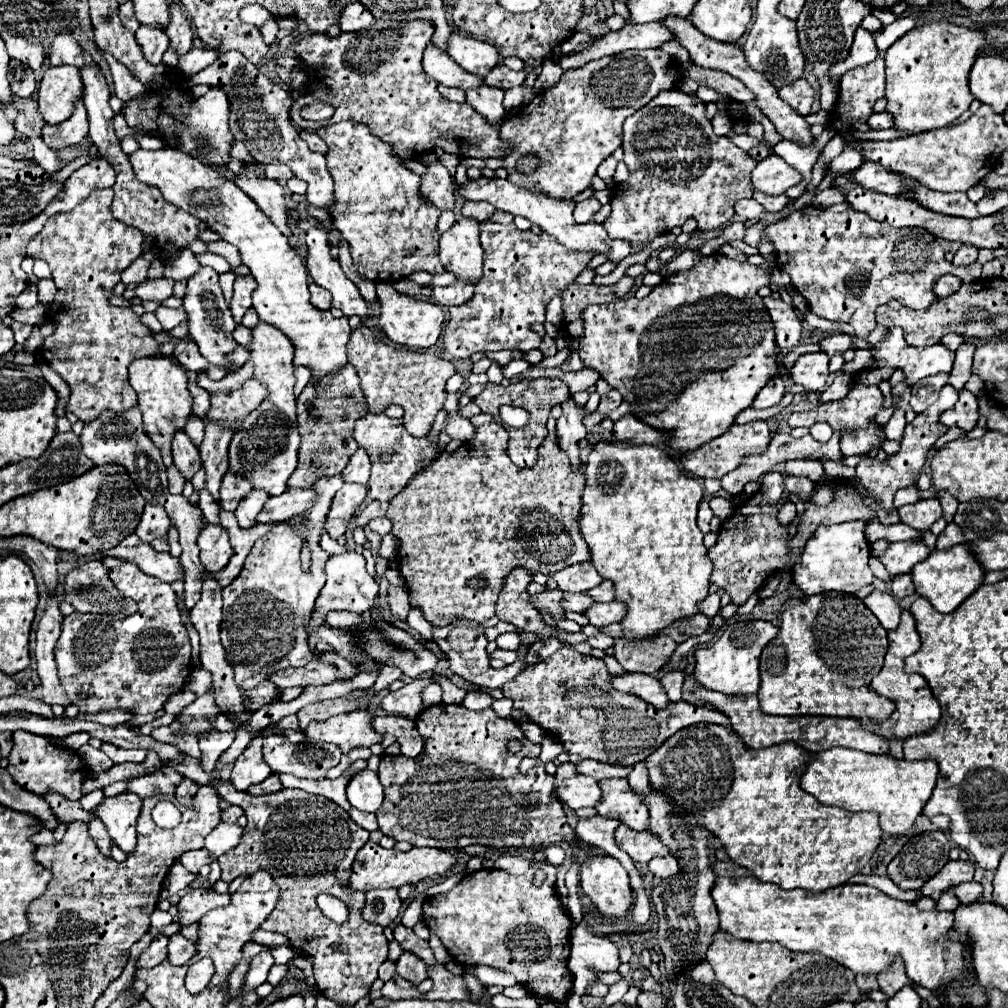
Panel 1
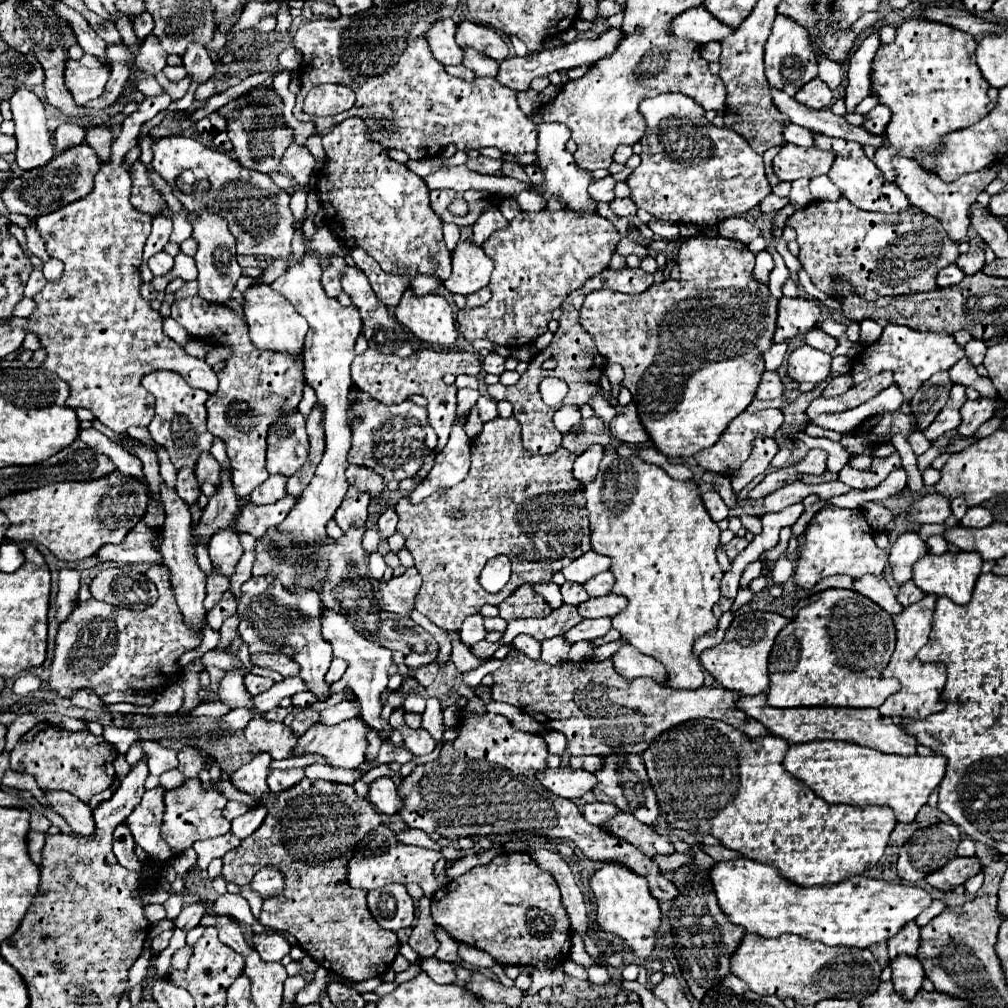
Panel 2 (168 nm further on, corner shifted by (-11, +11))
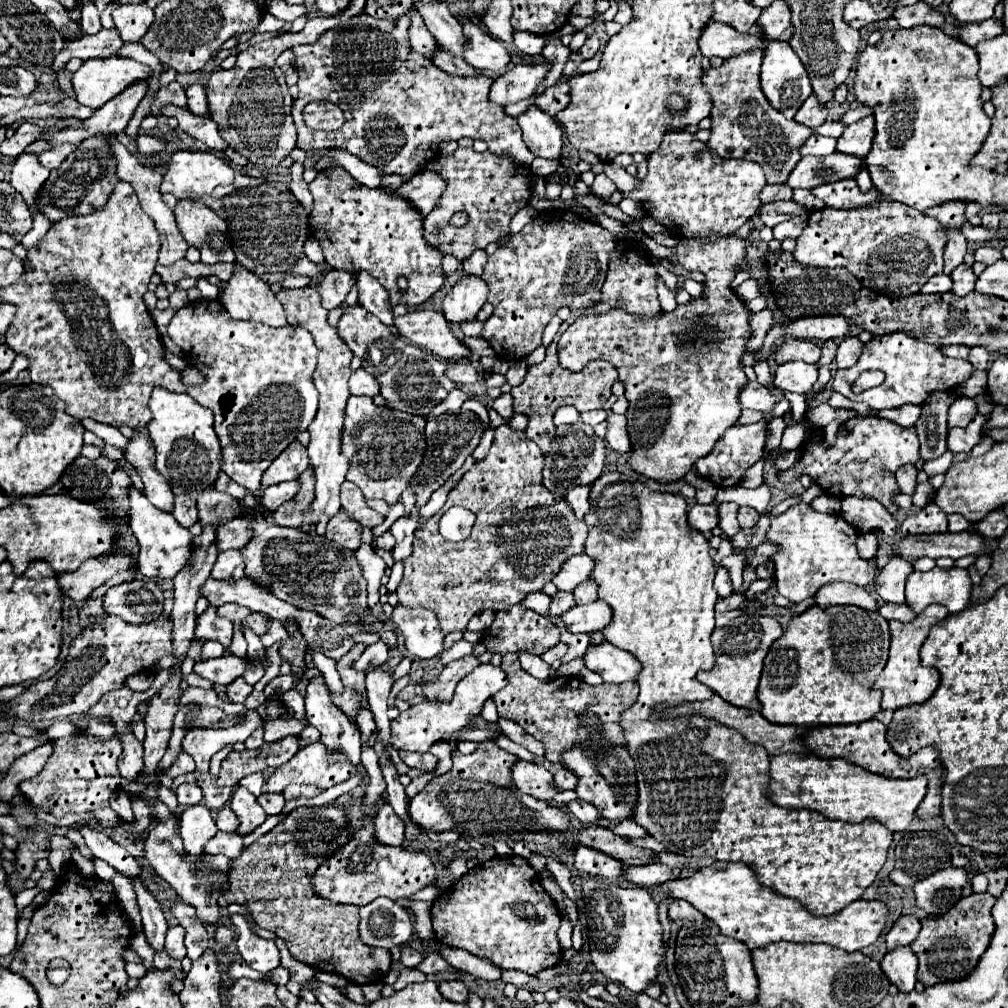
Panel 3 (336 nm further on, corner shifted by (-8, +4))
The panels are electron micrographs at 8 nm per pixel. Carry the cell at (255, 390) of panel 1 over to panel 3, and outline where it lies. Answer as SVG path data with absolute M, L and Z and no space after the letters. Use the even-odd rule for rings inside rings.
M200 300L180 308L168 326L168 336L184 352L186 364L198 368L206 378L202 386L188 386L186 394L214 412L216 434L224 450L222 472L246 490L258 490L266 468L316 416L318 392L312 384L316 346L312 336L298 326L272 328L234 320L218 300ZM262 410L276 410L276 422L258 416Z

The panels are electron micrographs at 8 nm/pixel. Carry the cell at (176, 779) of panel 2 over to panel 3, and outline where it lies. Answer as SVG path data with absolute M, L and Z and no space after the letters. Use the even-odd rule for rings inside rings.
M182 784L178 788L176 796L178 796L178 804L180 806L194 806L194 804L200 804L202 790L196 784Z

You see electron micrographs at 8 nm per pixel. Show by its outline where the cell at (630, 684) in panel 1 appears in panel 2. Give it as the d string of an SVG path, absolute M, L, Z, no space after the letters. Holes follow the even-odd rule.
M623 645L613 655L613 663L615 663L617 673L623 675L625 679L651 677L657 683L667 683L665 667L659 661L655 661L653 657L639 653L639 649L635 649L633 645Z

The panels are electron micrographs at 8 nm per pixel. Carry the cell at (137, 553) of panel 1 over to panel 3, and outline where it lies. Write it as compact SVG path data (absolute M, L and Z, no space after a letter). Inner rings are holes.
M116 552L112 556L106 556L106 560L86 560L76 572L62 572L56 578L68 598L72 598L74 602L82 602L92 594L94 588L102 586L110 576L124 570L128 570L128 556Z

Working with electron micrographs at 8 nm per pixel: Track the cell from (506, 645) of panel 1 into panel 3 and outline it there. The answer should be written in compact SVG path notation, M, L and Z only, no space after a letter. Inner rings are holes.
M522 652L520 654L520 662L522 662L522 668L530 674L530 676L534 676L534 678L538 678L538 680L554 680L556 678L556 670L552 670L550 666L546 666L544 662L542 662L542 658L532 658L532 656L528 656L526 652Z

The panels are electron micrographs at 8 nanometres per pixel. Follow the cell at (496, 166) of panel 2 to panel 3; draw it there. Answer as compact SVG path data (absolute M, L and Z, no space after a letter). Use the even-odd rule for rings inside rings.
M460 148L450 156L438 156L428 162L432 172L438 172L446 180L446 194L440 196L434 210L424 218L424 240L426 244L438 248L442 254L452 254L458 262L464 262L472 256L474 250L486 248L492 242L510 234L510 220L494 218L500 216L514 216L522 210L530 200L530 184L532 184L532 170L528 166L520 166L510 156L494 156L492 152L476 152L472 148ZM508 182L514 182L510 186ZM522 190L522 200L516 200L516 194ZM458 198L458 200L456 200ZM456 212L466 212L468 222L462 228L450 226L450 218Z

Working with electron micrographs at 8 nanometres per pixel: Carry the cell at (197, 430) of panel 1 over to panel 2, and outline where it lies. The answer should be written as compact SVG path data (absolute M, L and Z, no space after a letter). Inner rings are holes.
M213 437L213 443L211 443L211 449L209 449L209 451L213 453L213 457L215 457L219 463L223 463L223 465L229 467L227 455L225 455L225 445L223 445L223 441L221 441L219 437Z

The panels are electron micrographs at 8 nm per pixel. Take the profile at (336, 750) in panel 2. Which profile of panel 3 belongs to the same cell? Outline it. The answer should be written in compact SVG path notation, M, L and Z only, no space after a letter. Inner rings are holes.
M320 742L298 750L288 760L288 764L282 764L274 770L274 774L266 782L266 790L282 792L288 784L314 784L324 792L356 774L356 768L346 760L340 758L340 762L328 764L326 758L328 752Z

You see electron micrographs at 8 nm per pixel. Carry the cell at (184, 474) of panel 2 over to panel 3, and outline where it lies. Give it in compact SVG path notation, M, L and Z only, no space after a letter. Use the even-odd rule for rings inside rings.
M176 496L174 498L174 510L172 516L176 522L184 528L190 528L198 522L198 510L196 510L196 498L194 496Z

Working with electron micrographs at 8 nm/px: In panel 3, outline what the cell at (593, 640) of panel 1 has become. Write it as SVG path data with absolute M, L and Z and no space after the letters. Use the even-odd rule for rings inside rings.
M560 642L556 648L550 648L542 658L544 658L544 662L546 664L552 664L554 660L558 660L558 658L562 658L564 654L566 654L566 650L568 650L568 646L564 644L564 642Z

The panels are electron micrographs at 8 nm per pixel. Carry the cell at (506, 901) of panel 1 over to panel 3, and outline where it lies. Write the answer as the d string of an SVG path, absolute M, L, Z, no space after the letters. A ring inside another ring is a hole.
M494 856L488 862L474 866L468 874L464 874L458 882L454 882L442 896L438 896L432 904L432 926L436 932L436 942L462 948L474 956L486 958L502 970L520 970L526 974L536 974L540 970L552 968L560 962L560 944L556 938L556 930L562 922L560 912L548 892L540 886L538 872L526 862L516 866L514 856Z

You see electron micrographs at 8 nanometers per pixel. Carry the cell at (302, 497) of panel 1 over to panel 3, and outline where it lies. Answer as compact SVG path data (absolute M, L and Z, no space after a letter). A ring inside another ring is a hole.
M240 516L240 520L230 520L228 524L220 524L216 528L216 546L218 552L224 550L240 550L248 544L248 540L252 538L252 530L248 528L250 522L254 522L254 516Z

